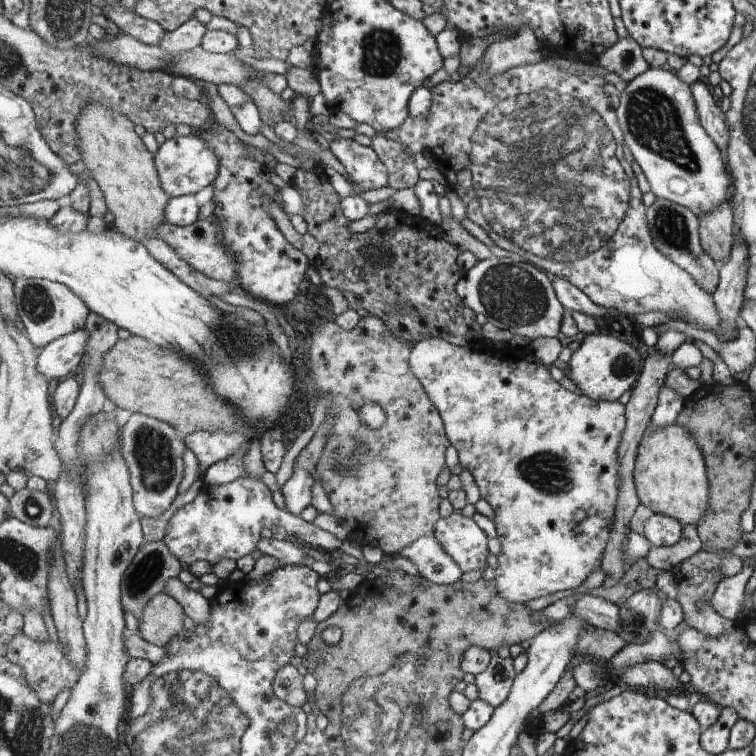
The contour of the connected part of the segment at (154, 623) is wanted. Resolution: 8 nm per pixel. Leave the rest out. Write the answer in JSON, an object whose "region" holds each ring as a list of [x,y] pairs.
{"region":[[[166,592],[156,594],[138,620],[138,632],[147,642],[166,647],[173,637],[183,632],[184,613],[184,607],[176,598]]]}

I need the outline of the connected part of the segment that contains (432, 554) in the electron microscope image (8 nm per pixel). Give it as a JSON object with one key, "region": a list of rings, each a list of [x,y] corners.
{"region":[[[435,534],[425,535],[401,550],[399,557],[408,558],[423,576],[435,585],[462,584],[464,573],[456,560],[441,546]]]}

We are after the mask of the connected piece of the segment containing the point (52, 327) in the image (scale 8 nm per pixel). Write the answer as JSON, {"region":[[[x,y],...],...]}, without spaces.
{"region":[[[18,278],[16,280],[16,303],[29,338],[36,347],[43,349],[49,343],[85,328],[92,311],[69,286],[49,279]]]}

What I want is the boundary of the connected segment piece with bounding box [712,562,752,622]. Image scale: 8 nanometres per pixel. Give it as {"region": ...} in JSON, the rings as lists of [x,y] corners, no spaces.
{"region":[[[742,563],[741,570],[730,577],[723,577],[718,584],[718,589],[712,598],[712,605],[723,618],[734,621],[743,600],[743,588],[752,573],[749,563]]]}

